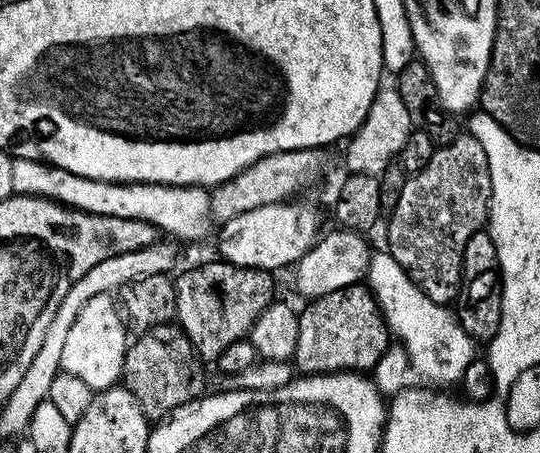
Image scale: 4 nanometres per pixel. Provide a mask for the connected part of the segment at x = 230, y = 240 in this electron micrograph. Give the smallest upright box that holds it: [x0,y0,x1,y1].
[218,201,320,273]

